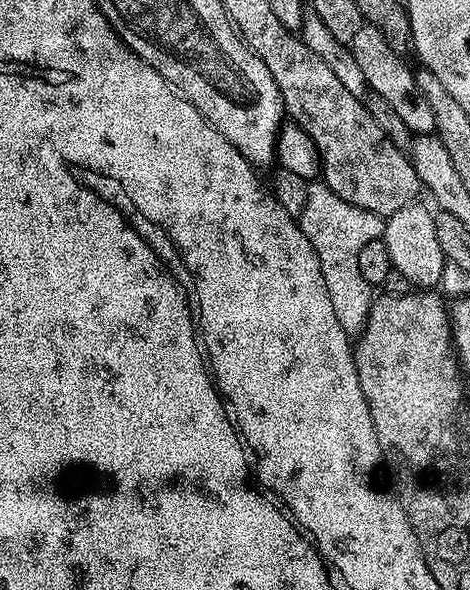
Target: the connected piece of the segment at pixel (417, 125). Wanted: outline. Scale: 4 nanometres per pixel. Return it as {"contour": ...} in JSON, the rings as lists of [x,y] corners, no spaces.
{"contour":[[[365,25],[358,29],[358,34],[350,46],[354,61],[358,61],[359,67],[362,68],[362,77],[366,77],[369,92],[382,97],[398,113],[398,117],[402,117],[403,124],[413,136],[433,134],[436,129],[434,113],[430,105],[426,105],[426,97],[422,97],[418,89],[416,71],[407,67],[408,63],[404,57],[398,56],[390,49],[386,37],[382,37],[378,29]]]}

